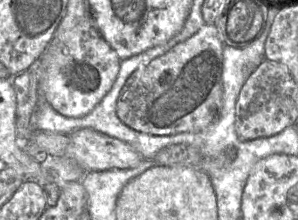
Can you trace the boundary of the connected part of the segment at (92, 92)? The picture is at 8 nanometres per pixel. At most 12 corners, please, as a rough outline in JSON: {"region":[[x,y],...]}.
{"region":[[90,16],[30,69],[60,114],[89,114],[121,61]]}

